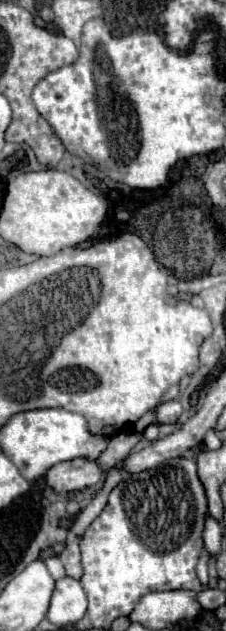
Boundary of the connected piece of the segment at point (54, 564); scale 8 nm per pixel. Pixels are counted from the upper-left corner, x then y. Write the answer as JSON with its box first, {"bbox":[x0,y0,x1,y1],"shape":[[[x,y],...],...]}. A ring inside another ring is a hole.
{"bbox":[44,557,66,579],"shape":[[[50,557],[50,559],[46,559],[44,563],[46,563],[46,567],[48,567],[48,571],[50,571],[50,575],[52,575],[54,579],[60,579],[60,577],[66,575],[66,573],[64,573],[64,565],[62,565],[62,561],[60,561],[58,557]]]}

